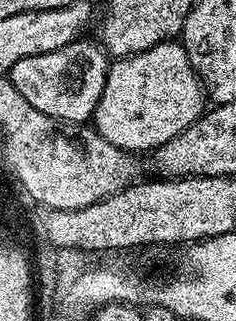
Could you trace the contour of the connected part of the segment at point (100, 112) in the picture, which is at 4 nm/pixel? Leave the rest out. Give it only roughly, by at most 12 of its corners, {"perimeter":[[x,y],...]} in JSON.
{"perimeter":[[181,41],[110,62],[93,129],[153,152],[204,113]]}

